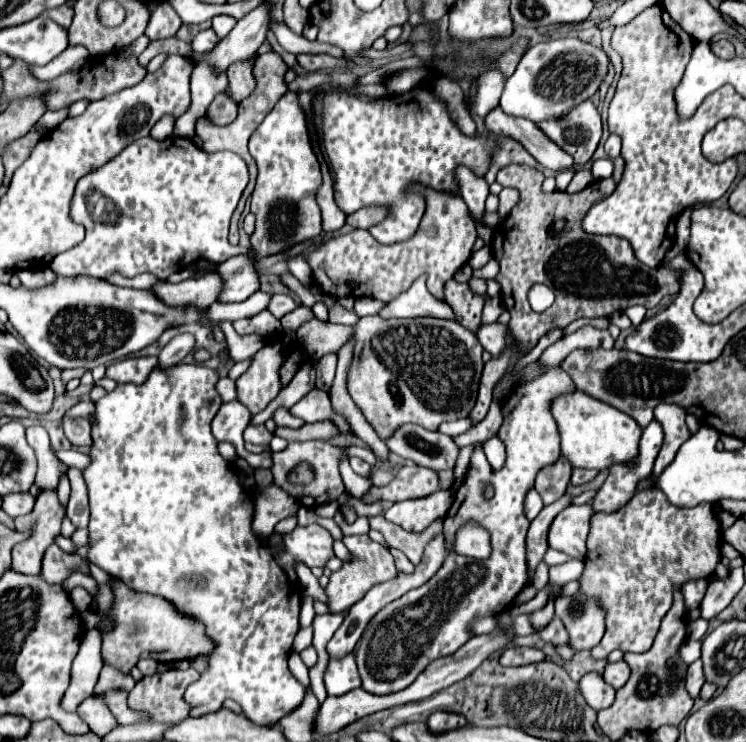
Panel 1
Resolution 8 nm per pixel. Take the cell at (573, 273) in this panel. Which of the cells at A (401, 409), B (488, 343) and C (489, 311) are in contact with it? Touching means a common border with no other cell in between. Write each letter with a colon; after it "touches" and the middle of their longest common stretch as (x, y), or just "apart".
A: touches (478, 389)
B: touches (499, 353)
C: touches (502, 303)

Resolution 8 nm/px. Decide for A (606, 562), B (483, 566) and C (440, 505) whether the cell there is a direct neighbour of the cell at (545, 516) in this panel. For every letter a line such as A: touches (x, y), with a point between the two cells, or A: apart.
A: apart
B: touches (525, 553)
C: apart

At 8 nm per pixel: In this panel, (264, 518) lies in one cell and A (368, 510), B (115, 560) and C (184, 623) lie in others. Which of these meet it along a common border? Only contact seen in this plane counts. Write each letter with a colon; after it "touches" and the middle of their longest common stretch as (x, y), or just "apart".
A: apart
B: touches (252, 520)
C: apart

